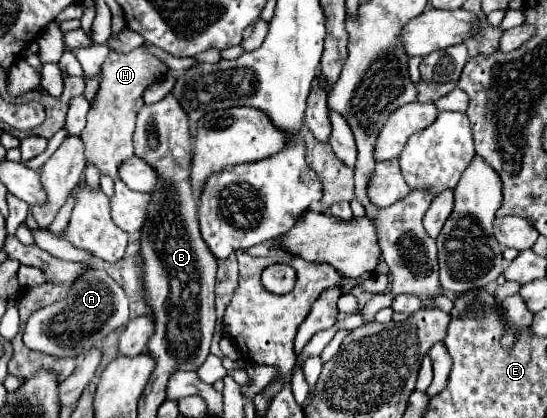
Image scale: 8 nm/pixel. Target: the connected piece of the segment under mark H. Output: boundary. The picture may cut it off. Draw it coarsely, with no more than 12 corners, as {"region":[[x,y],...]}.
{"region":[[146,47],[110,53],[88,123],[86,161],[118,179],[142,93],[168,73]]}

